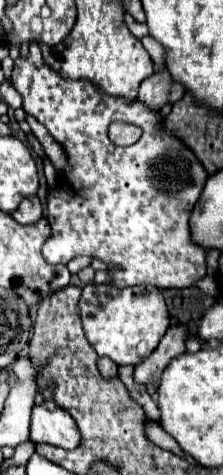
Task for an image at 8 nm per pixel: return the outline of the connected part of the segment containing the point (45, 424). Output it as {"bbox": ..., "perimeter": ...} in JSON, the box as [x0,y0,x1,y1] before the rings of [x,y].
{"bbox":[31,400,81,450],"perimeter":[[[45,400],[33,408],[31,440],[35,444],[45,442],[63,450],[75,450],[81,442],[81,436],[71,414],[59,408],[55,400]]]}

